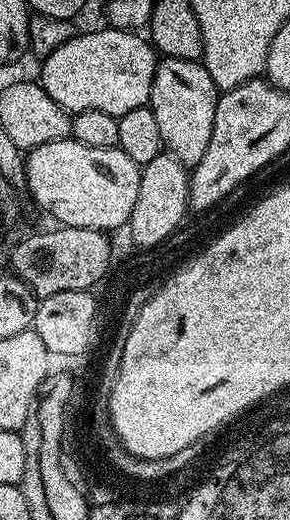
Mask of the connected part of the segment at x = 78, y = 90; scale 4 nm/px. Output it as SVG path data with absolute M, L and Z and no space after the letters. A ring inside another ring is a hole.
M102 28L92 34L76 33L67 42L61 44L48 58L41 62L37 81L43 91L55 101L60 108L72 115L96 110L109 116L119 118L133 108L148 105L151 96L151 85L157 65L157 54L146 37L130 30L113 30Z

